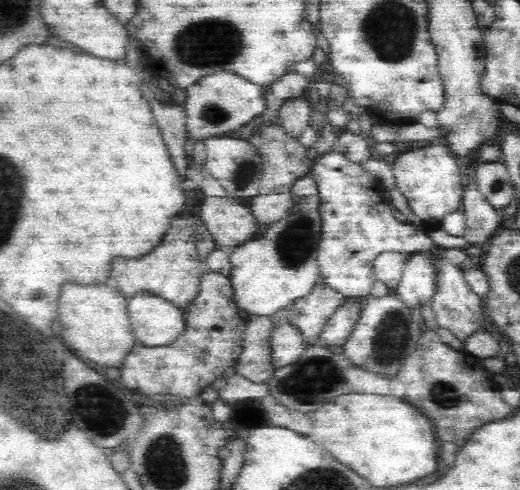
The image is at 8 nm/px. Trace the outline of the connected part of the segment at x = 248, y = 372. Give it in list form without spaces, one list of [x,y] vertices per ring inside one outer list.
[[[253,316],[245,324],[242,350],[233,364],[233,378],[239,376],[251,382],[266,382],[275,372],[269,363],[269,354],[271,334],[278,327],[278,320],[274,316]]]

